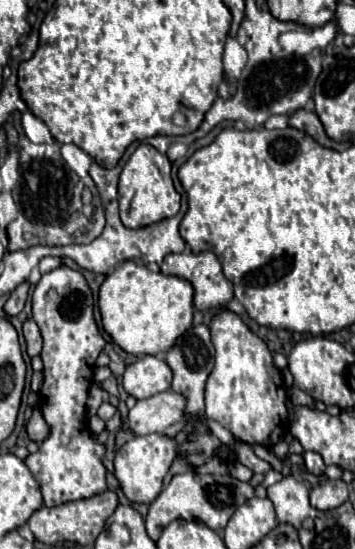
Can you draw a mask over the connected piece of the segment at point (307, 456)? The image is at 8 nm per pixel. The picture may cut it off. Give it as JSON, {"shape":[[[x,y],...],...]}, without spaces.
{"shape":[[[303,452],[303,460],[305,460],[305,468],[309,474],[321,476],[325,472],[325,464],[317,452]]]}

